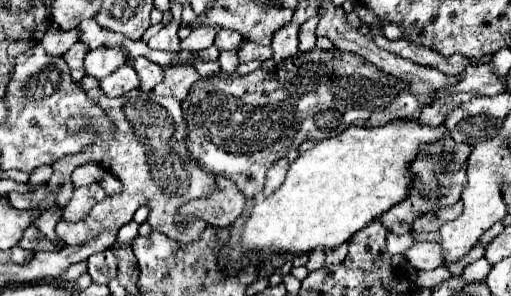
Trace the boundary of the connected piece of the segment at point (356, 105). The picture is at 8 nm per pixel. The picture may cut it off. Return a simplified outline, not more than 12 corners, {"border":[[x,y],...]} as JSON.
{"border":[[332,50],[200,78],[190,156],[246,198],[306,140],[412,118],[408,84]]}

